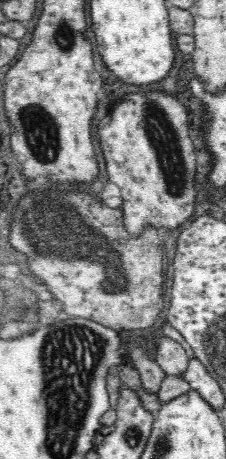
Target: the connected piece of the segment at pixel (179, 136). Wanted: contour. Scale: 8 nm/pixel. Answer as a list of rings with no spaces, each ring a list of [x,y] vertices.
[[[157,89],[127,93],[113,105],[105,121],[99,121],[97,137],[108,179],[121,193],[125,228],[133,238],[147,227],[172,231],[191,220],[197,195],[197,155],[189,137],[187,109],[179,101]]]

